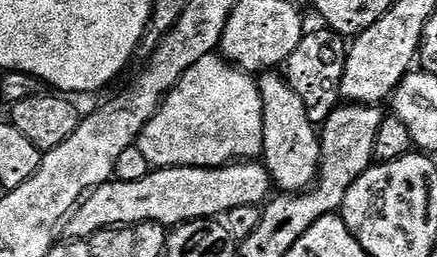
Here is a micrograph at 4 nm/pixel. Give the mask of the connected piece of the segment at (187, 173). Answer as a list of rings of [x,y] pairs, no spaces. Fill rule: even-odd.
[[[236,161],[222,167],[160,167],[148,170],[141,181],[112,181],[102,183],[80,202],[79,206],[67,216],[65,231],[75,241],[86,241],[101,229],[110,227],[134,228],[136,223],[153,221],[162,227],[174,229],[181,223],[198,219],[214,219],[226,215],[229,209],[237,209],[237,205],[253,205],[259,207],[268,202],[272,194],[271,174],[259,161]]]

